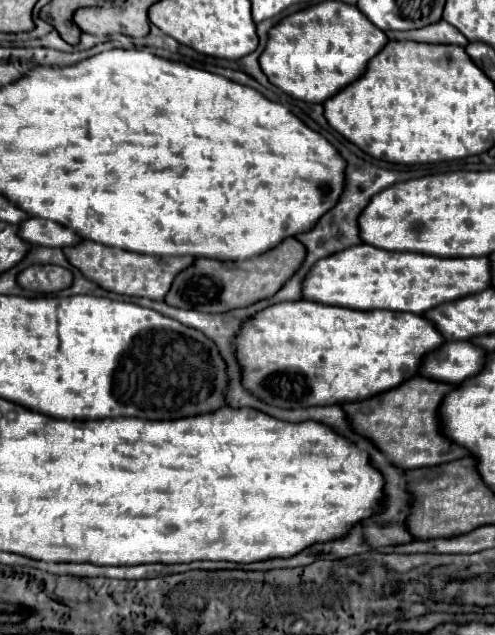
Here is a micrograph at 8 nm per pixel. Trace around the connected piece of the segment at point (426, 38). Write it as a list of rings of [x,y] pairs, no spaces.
[[[438,21],[432,23],[430,27],[420,27],[414,31],[386,31],[388,39],[398,39],[398,41],[422,41],[422,43],[450,43],[450,45],[460,45],[466,47],[468,39],[448,21]]]

